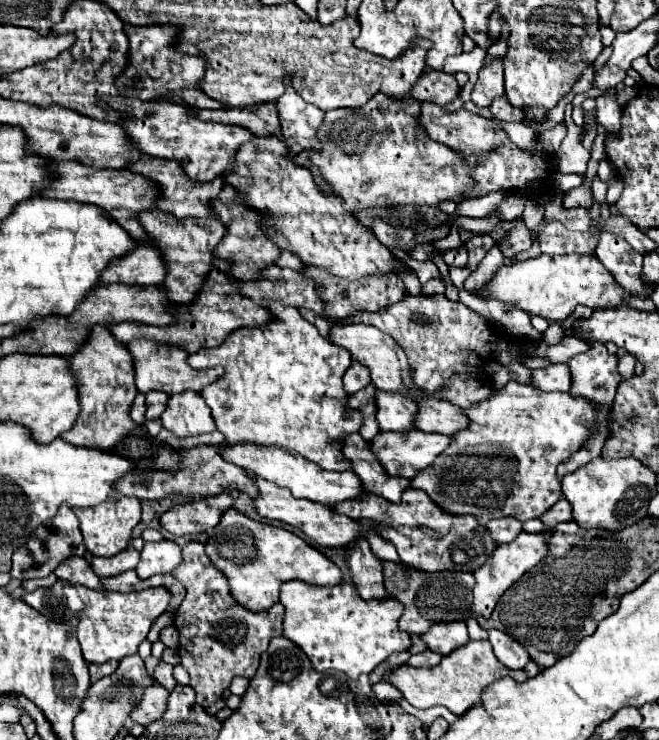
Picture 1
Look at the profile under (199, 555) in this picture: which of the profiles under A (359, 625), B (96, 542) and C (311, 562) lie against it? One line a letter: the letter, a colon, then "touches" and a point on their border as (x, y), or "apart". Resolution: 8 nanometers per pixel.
A: touches (282, 617)
B: apart
C: touches (229, 588)

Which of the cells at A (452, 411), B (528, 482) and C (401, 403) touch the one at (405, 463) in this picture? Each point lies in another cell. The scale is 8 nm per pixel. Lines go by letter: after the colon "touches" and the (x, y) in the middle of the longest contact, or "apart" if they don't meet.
A: touches (431, 432)
B: touches (433, 460)
C: touches (397, 431)

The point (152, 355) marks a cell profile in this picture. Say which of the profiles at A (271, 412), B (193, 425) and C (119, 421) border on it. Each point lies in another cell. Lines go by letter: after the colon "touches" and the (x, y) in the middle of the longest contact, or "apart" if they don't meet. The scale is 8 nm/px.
A: touches (204, 367)
B: touches (184, 391)
C: touches (132, 367)

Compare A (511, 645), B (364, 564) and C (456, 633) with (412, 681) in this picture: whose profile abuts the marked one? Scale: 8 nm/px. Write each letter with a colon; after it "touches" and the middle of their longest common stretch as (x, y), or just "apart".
A: touches (499, 660)
B: apart
C: touches (456, 648)

